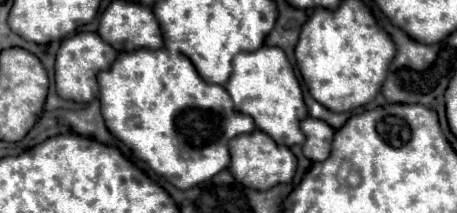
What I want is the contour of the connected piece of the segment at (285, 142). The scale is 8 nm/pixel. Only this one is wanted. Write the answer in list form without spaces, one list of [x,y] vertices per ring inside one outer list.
[[[262,46],[254,52],[240,52],[232,60],[232,76],[226,82],[226,90],[234,102],[236,112],[252,116],[258,130],[266,132],[282,146],[294,146],[304,142],[300,120],[308,116],[308,108],[302,100],[302,90],[296,80],[294,68],[288,62],[282,48]]]

